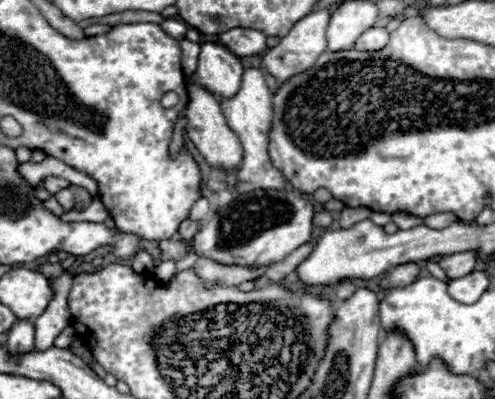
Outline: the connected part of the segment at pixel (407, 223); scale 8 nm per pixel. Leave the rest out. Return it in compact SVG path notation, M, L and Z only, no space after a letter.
M396 214L396 218L392 218L392 222L398 228L412 228L412 226L422 224L422 220L418 216L414 216L414 214Z

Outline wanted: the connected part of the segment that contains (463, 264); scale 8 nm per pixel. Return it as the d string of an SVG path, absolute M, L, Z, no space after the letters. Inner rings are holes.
M456 252L456 254L446 254L438 260L438 266L450 276L450 278L460 278L466 276L474 270L476 266L476 252Z

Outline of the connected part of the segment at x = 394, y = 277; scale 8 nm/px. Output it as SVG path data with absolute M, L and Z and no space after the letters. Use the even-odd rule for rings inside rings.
M412 262L404 264L404 266L396 266L380 280L380 288L392 290L392 286L408 286L418 278L418 272L420 272L420 268Z

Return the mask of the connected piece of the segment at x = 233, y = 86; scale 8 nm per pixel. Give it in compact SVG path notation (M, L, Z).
M216 42L202 44L194 76L198 84L210 94L220 98L232 98L232 94L240 90L242 72L244 68L240 64L240 58L234 56L226 46Z

